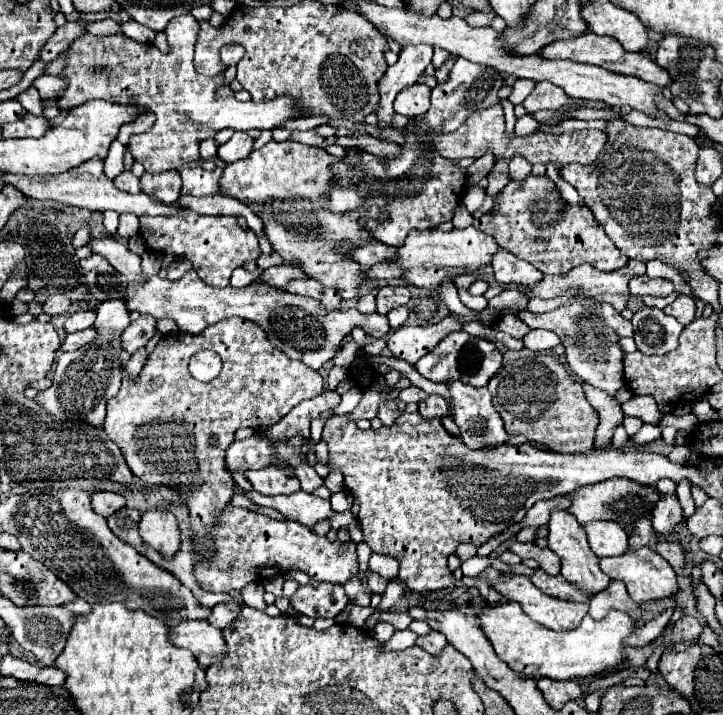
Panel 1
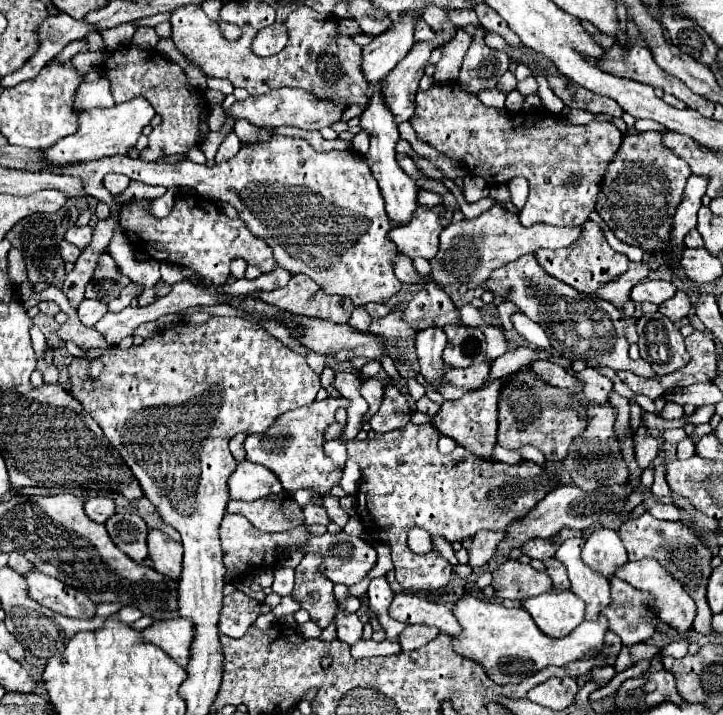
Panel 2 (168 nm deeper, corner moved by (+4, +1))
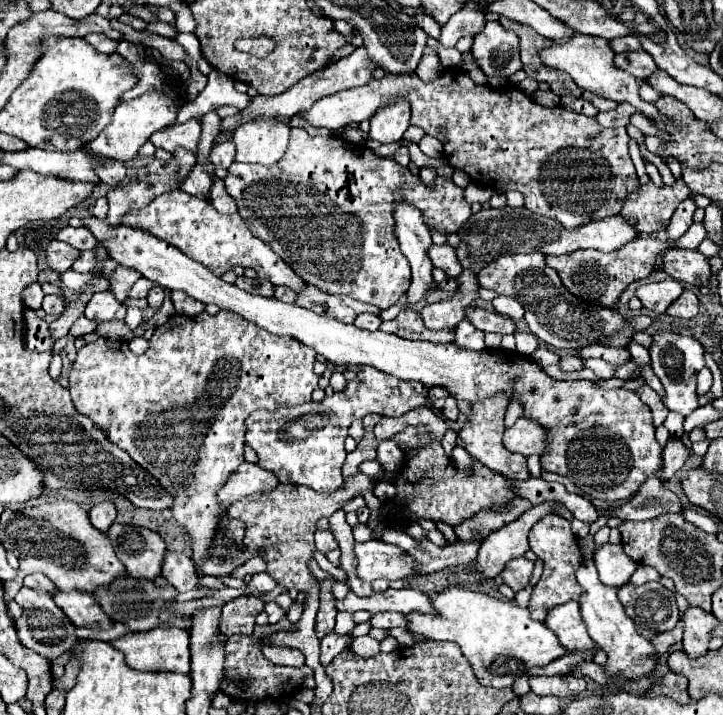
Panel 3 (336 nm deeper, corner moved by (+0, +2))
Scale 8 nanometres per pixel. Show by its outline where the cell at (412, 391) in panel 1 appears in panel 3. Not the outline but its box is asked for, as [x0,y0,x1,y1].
[441,397,459,421]

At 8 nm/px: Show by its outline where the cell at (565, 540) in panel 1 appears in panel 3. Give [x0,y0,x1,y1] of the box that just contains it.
[575,559,655,679]

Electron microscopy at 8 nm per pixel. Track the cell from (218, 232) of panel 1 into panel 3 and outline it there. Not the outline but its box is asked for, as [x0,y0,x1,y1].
[123,189,305,291]

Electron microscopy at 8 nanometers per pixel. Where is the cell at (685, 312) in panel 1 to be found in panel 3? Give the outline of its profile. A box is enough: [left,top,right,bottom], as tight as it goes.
[667,289,699,319]

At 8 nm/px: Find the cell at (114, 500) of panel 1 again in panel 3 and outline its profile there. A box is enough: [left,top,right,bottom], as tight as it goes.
[89,501,115,533]

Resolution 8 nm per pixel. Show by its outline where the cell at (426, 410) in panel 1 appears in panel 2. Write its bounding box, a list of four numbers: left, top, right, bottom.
[433,376,511,460]

